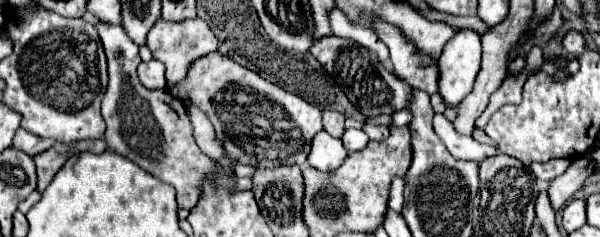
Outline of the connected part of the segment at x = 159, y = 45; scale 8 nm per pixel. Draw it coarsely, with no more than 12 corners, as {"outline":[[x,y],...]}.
{"outline":[[201,17],[159,19],[147,35],[169,83],[215,51],[217,35]]}

